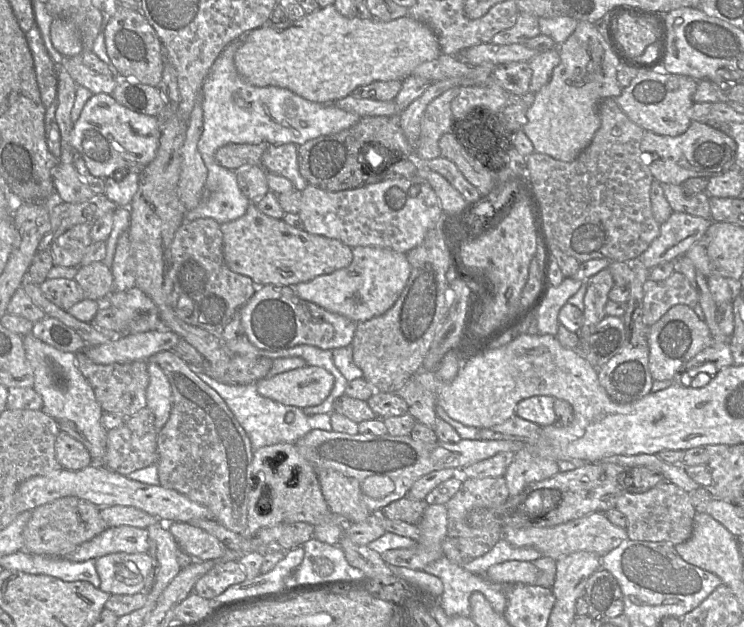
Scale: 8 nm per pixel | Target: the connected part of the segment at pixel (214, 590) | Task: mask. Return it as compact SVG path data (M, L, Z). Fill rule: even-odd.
M238 561L217 562L196 582L194 592L204 599L214 601L228 587L246 579L246 574Z

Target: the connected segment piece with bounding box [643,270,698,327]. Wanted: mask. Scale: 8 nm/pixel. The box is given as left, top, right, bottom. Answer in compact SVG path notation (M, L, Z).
M674 270L665 280L646 280L643 285L643 322L647 327L678 304L692 309L698 304L698 294L685 275Z

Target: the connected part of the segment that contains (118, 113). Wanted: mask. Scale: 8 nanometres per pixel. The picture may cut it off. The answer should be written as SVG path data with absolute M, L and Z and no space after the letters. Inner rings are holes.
M98 93L85 103L79 119L73 124L71 143L84 159L89 172L102 179L121 176L128 172L141 172L155 159L161 136L161 123L157 117L130 110L119 104L111 94Z

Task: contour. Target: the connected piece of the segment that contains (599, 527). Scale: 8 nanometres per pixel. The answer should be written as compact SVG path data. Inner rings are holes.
M592 512L583 517L553 527L503 527L503 538L514 547L537 550L555 561L578 551L594 552L599 556L610 552L628 539L625 528L612 524L603 512Z

